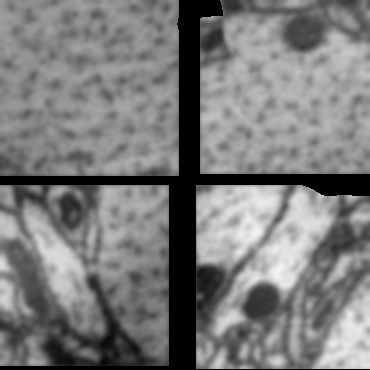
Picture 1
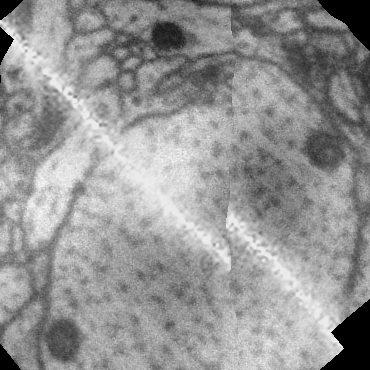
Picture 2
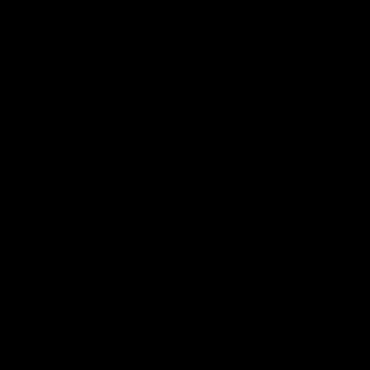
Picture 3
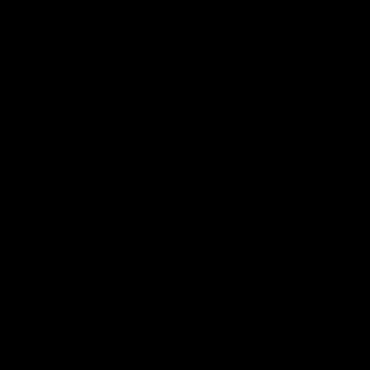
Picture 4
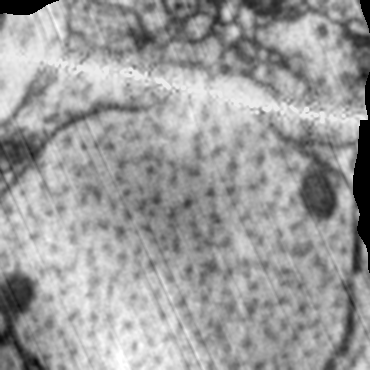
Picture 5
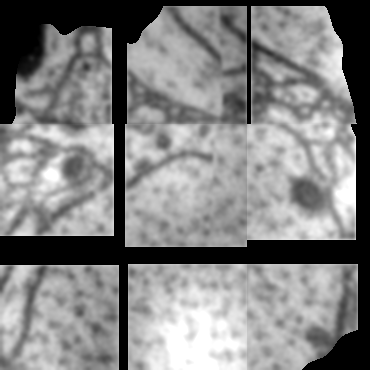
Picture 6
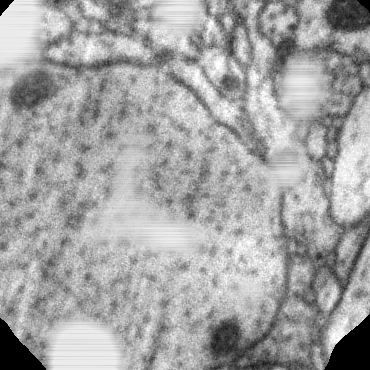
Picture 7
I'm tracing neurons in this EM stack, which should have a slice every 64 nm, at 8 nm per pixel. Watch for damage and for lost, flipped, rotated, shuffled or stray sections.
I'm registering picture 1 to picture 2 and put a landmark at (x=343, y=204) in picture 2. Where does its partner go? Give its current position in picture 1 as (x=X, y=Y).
(x=354, y=51)

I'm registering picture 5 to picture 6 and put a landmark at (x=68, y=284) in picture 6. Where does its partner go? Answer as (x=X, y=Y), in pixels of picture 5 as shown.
(x=222, y=133)

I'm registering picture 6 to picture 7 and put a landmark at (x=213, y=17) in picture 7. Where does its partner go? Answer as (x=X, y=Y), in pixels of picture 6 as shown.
(x=0, y=170)

